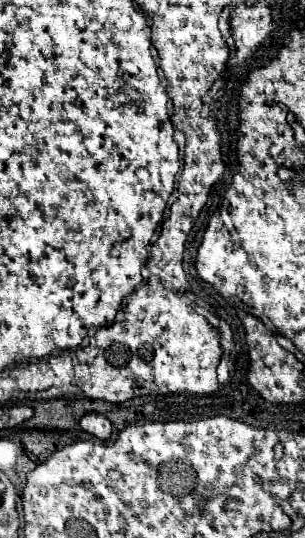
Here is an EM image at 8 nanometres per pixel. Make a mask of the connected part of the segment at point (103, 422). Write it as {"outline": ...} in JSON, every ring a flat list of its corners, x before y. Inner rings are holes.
{"outline":[[90,412,90,414,82,416,80,426,82,426,84,432,96,436,98,440,108,440,110,434,112,434,110,420,106,416,102,416,102,414,96,414,96,412]]}

